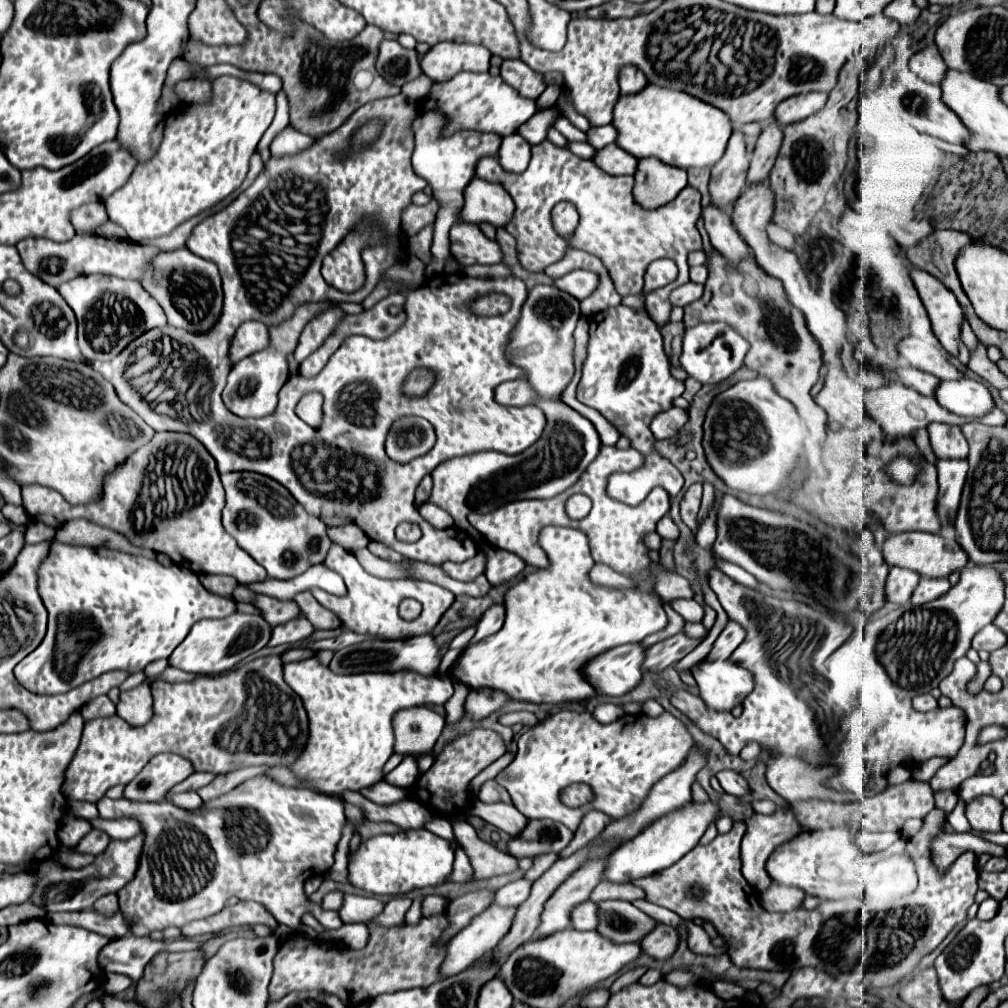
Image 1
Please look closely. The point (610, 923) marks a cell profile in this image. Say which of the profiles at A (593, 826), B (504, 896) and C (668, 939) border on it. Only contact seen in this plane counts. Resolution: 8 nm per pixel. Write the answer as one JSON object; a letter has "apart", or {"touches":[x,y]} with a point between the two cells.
{"A":"apart","B":"apart","C":{"touches":[648,934]}}

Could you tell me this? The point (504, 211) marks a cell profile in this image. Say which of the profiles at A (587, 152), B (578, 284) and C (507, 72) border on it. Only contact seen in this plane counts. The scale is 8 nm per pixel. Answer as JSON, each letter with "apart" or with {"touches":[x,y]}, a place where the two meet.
{"A":"apart","B":"apart","C":"apart"}

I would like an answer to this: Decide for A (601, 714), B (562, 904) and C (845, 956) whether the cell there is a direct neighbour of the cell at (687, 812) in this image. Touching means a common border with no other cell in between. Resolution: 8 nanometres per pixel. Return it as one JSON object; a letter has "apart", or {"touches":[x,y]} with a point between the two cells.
{"A":"apart","B":{"touches":[604,871]},"C":{"touches":[667,867]}}

